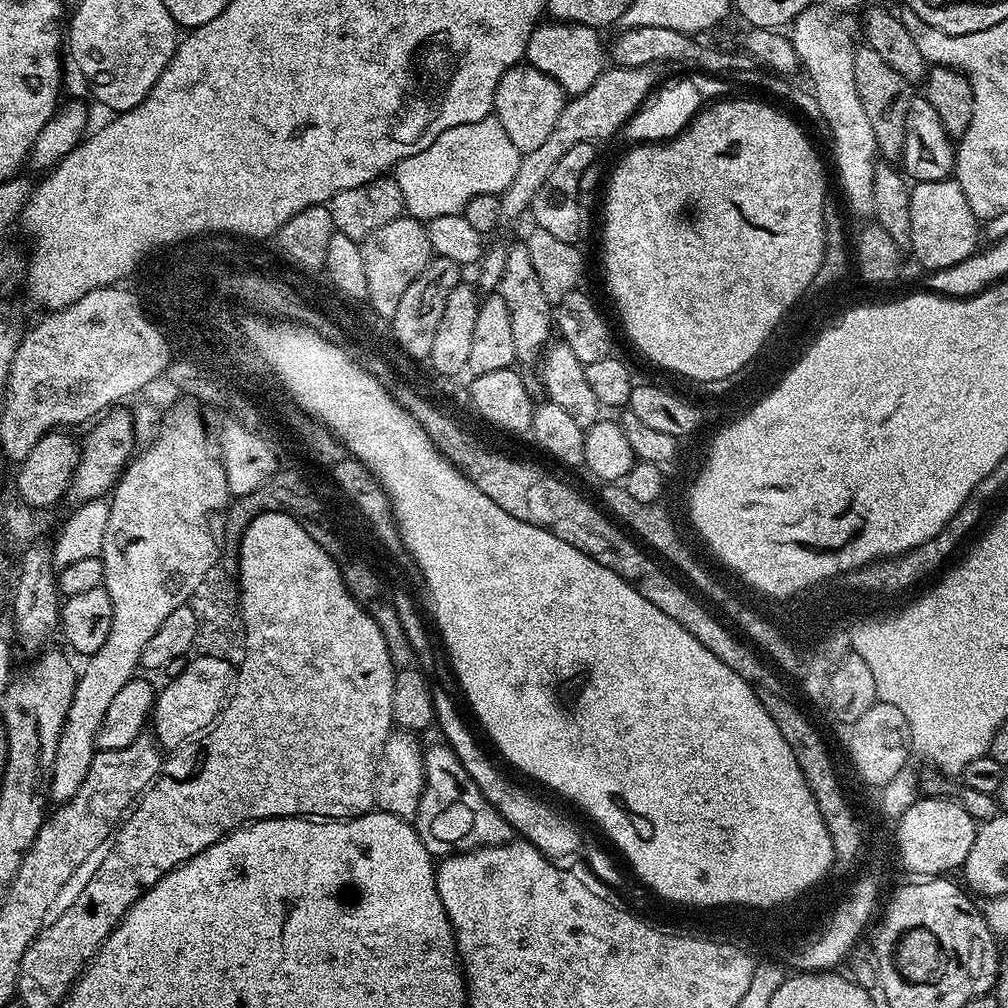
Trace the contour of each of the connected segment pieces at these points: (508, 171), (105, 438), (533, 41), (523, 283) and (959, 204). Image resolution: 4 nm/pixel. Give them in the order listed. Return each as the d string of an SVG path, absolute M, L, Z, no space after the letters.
M494 118L454 126L438 134L429 148L396 165L394 179L402 190L404 211L421 222L463 213L464 205L478 194L504 192L518 174L521 155Z
M124 406L109 407L106 414L101 415L87 429L89 432L85 434L84 440L82 436L80 460L76 464L76 472L72 475L72 483L68 485L67 490L67 495L73 496L76 502L107 497L116 487L116 481L120 479L122 469L133 459L132 447L136 444L138 425L133 413L131 411L128 413L126 409L120 407Z
M541 22L536 25L536 29L530 34L528 39L528 51L526 60L529 65L538 70L542 70L544 74L550 78L554 78L564 87L565 93L579 94L590 90L590 86L594 86L594 82L598 79L601 72L606 67L606 54L602 52L597 29L587 28L585 24L565 24L563 22Z
M520 242L507 249L506 270L500 279L498 294L506 298L506 306L510 309L510 327L514 333L514 350L516 359L522 365L532 364L543 357L549 347L548 335L554 332L554 305L542 294L542 285L538 282L538 274L534 274L534 266L530 262L530 250L527 243Z
M949 178L946 180L935 180L934 182L926 182L921 180L913 183L910 188L910 242L912 243L910 252L911 255L916 255L916 260L921 264L925 270L935 270L954 266L956 263L962 262L964 259L968 259L973 253L977 251L978 245L976 245L976 239L982 236L982 228L978 223L974 210L970 210L970 202L966 202L966 194L962 194L960 185L956 183L955 179Z

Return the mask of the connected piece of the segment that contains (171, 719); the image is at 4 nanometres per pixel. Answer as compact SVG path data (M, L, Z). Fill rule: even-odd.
M197 655L189 659L188 668L181 677L169 679L165 684L156 697L150 728L161 749L175 750L216 723L234 687L234 664L222 657Z

